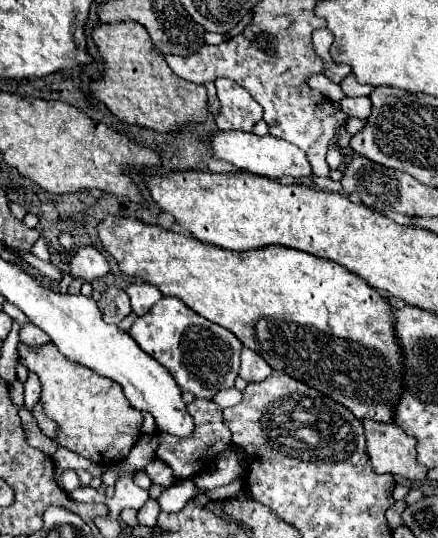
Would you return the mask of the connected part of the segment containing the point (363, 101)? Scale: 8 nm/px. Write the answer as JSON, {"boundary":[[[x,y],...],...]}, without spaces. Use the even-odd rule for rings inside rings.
{"boundary":[[[362,96],[362,98],[342,98],[340,108],[346,116],[366,120],[368,114],[370,114],[370,98],[366,98],[366,96]]]}

